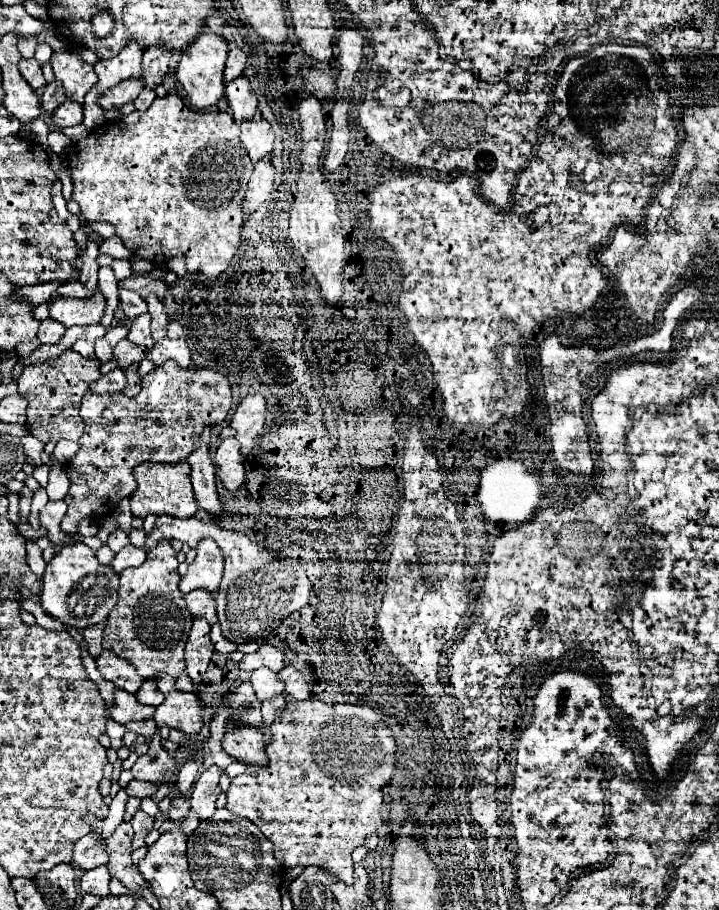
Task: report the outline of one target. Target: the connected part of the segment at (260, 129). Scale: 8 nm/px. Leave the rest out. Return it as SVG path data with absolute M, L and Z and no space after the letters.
M264 118L244 120L240 124L240 130L242 130L242 136L240 136L242 144L248 150L252 162L258 162L272 152L274 130L272 130L268 120L264 120Z

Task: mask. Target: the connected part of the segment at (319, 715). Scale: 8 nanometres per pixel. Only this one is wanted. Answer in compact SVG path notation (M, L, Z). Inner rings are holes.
M308 698L304 702L288 702L286 710L276 716L270 726L272 740L266 746L266 754L270 758L270 766L262 770L260 766L248 766L246 772L232 780L228 790L226 808L234 814L242 814L250 822L254 822L262 834L274 844L276 860L286 866L326 866L332 874L336 874L342 882L352 882L352 850L364 844L364 838L376 832L382 824L380 808L382 808L382 782L392 778L392 768L384 768L386 760L396 750L394 738L386 726L380 728L382 718L368 706L358 704L326 704L316 698ZM340 746L356 746L354 754L362 766L368 766L368 782L362 792L362 782L330 782L328 774L336 768L334 752L344 750Z

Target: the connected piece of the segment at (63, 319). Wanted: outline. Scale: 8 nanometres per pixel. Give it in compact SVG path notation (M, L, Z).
M52 294L50 298L50 318L68 326L86 326L86 324L98 324L104 314L106 300L102 296L94 296L90 300L80 298L64 298L60 294Z

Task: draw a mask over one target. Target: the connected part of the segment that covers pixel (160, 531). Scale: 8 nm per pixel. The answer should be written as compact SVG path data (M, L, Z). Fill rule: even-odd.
M160 516L154 524L154 530L146 534L146 544L144 550L152 550L158 540L180 540L188 544L192 549L197 546L197 542L205 537L212 538L226 556L224 564L224 576L216 594L216 604L218 604L218 618L222 626L222 634L240 644L240 642L252 642L252 640L264 640L270 636L270 630L278 626L278 622L286 622L294 610L302 610L306 602L310 602L310 578L306 578L306 570L298 566L298 558L290 558L290 554L282 554L282 550L276 552L274 568L270 566L270 550L258 548L246 534L234 532L234 530L224 530L220 528L214 520L202 522L198 518L188 518L180 520L174 516ZM244 600L254 600L254 610L248 610L248 614L240 612L240 602Z

